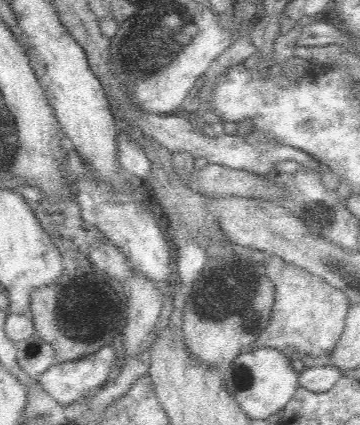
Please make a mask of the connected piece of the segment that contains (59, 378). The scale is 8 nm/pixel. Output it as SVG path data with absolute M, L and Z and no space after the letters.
M103 346L95 354L79 358L79 360L67 360L67 362L57 362L53 364L47 372L39 376L39 390L45 390L51 398L59 402L59 406L69 406L75 402L81 402L83 396L93 392L95 388L103 388L109 380L109 372L115 366L115 350L113 346Z

